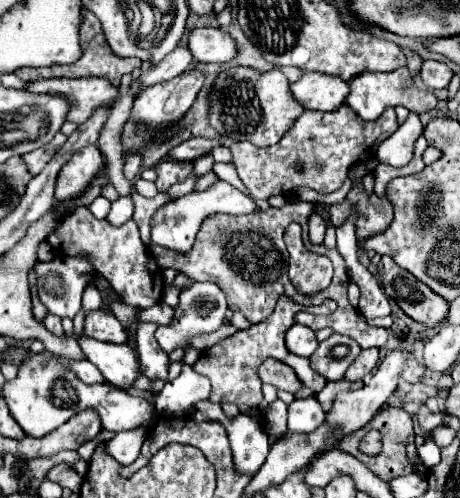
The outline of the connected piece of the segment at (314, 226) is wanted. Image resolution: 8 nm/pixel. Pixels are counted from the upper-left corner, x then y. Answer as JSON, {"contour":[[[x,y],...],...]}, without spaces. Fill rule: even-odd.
{"contour":[[[314,214],[310,218],[310,244],[322,244],[324,242],[324,234],[326,234],[326,226],[320,214]]]}

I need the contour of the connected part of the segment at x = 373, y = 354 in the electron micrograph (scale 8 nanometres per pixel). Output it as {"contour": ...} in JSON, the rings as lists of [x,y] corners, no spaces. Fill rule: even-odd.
{"contour":[[[368,348],[368,350],[362,350],[358,354],[358,358],[350,364],[350,368],[346,370],[346,380],[350,382],[356,382],[356,380],[362,380],[368,372],[372,372],[380,362],[380,350],[378,348]]]}

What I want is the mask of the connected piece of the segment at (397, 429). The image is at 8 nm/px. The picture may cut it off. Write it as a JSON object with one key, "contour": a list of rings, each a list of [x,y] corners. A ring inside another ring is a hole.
{"contour":[[[388,404],[388,406],[384,406],[384,408],[368,422],[366,428],[362,428],[362,430],[346,436],[344,442],[340,442],[340,446],[342,446],[344,452],[348,452],[348,454],[352,454],[354,458],[358,458],[358,460],[360,460],[362,464],[366,464],[376,476],[380,476],[382,480],[388,482],[388,480],[392,480],[392,478],[396,478],[396,476],[404,476],[404,474],[410,472],[410,462],[408,462],[408,458],[406,458],[406,440],[408,440],[408,436],[410,436],[412,432],[414,432],[414,430],[412,430],[412,418],[410,418],[410,414],[408,414],[404,408],[400,408],[400,406],[390,406],[390,404]],[[368,430],[380,430],[380,432],[382,432],[382,452],[380,452],[378,456],[366,456],[366,454],[362,454],[362,452],[358,450],[358,444],[360,444],[362,436],[364,436]]]}

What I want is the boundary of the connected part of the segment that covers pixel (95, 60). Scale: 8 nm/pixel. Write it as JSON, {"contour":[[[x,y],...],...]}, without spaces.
{"contour":[[[84,10],[84,22],[80,28],[80,46],[82,46],[82,58],[76,60],[74,64],[68,66],[50,66],[50,68],[20,68],[16,70],[16,76],[22,78],[24,82],[32,82],[32,80],[40,80],[40,78],[84,78],[84,76],[102,76],[108,78],[114,86],[120,86],[120,78],[124,74],[132,74],[136,68],[140,68],[140,60],[136,58],[120,58],[116,56],[110,48],[108,42],[104,40],[102,34],[102,26],[100,20],[90,12]]]}

